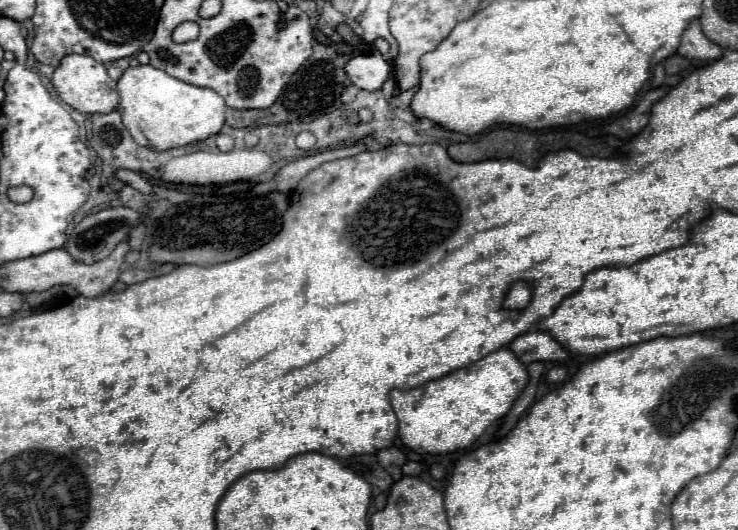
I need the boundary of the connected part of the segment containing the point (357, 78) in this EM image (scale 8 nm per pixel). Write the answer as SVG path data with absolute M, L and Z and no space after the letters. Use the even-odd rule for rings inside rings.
M375 52L369 56L351 58L345 66L345 72L355 86L367 92L375 92L383 88L387 76L393 72L393 66L379 52Z

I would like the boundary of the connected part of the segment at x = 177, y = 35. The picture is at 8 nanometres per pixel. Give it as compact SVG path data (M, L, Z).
M184 22L180 24L173 32L172 38L174 42L183 43L195 40L199 35L199 26L195 22Z

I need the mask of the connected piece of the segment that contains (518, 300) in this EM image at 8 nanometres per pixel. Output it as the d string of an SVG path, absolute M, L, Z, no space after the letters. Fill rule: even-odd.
M519 282L519 284L513 284L509 294L507 294L507 300L503 302L505 308L525 308L531 300L531 292L529 292L529 286L525 282Z

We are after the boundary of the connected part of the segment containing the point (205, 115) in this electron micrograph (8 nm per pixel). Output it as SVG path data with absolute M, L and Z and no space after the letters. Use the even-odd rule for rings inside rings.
M149 64L125 70L117 82L117 92L121 96L123 124L133 140L157 152L205 140L223 128L227 106L215 90L181 82Z

